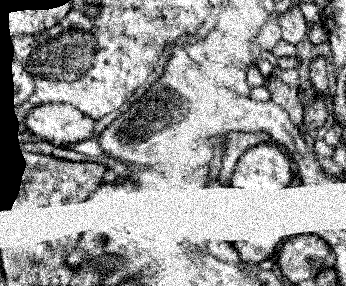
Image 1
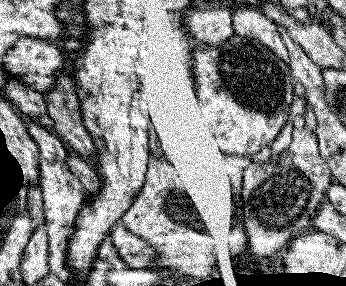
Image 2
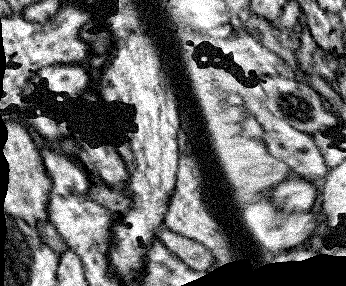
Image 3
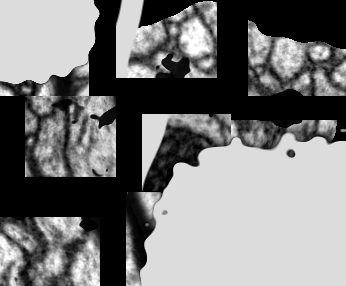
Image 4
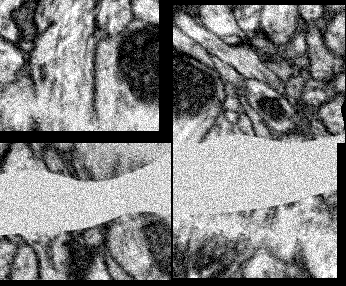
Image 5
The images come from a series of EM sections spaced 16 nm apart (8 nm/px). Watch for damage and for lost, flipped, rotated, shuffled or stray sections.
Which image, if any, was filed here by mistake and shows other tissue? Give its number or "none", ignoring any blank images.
1

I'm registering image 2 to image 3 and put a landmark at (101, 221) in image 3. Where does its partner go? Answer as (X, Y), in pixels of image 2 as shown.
(76, 200)

